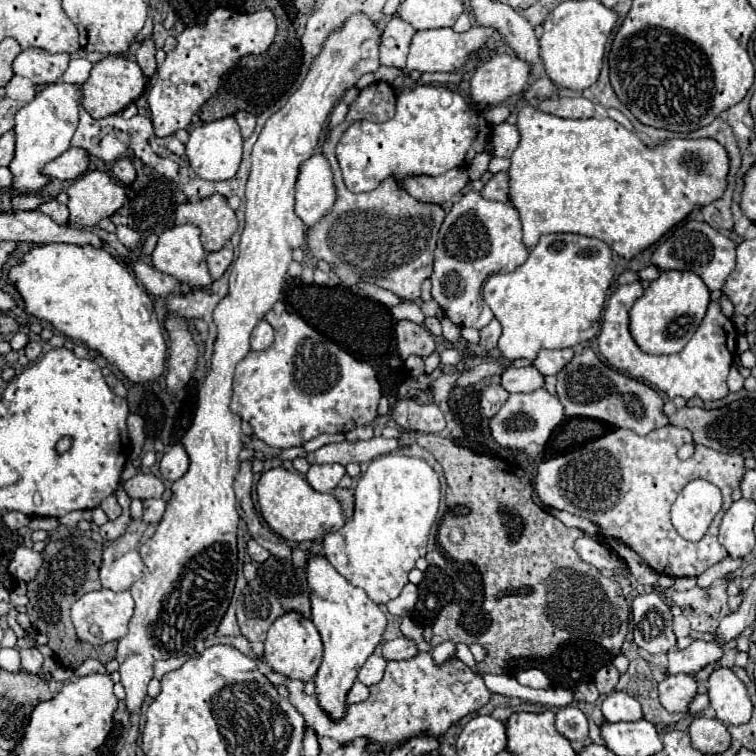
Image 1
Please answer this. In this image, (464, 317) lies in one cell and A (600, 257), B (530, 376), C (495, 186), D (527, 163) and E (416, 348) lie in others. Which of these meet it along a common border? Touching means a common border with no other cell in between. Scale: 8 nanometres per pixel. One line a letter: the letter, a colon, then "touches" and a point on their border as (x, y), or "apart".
A: touches (496, 273)
B: apart
C: touches (492, 199)
D: touches (521, 225)
E: apart

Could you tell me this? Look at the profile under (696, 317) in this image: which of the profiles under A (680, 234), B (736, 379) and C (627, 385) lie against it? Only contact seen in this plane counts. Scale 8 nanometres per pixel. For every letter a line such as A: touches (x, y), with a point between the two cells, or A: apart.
A: touches (692, 272)
B: apart
C: apart

